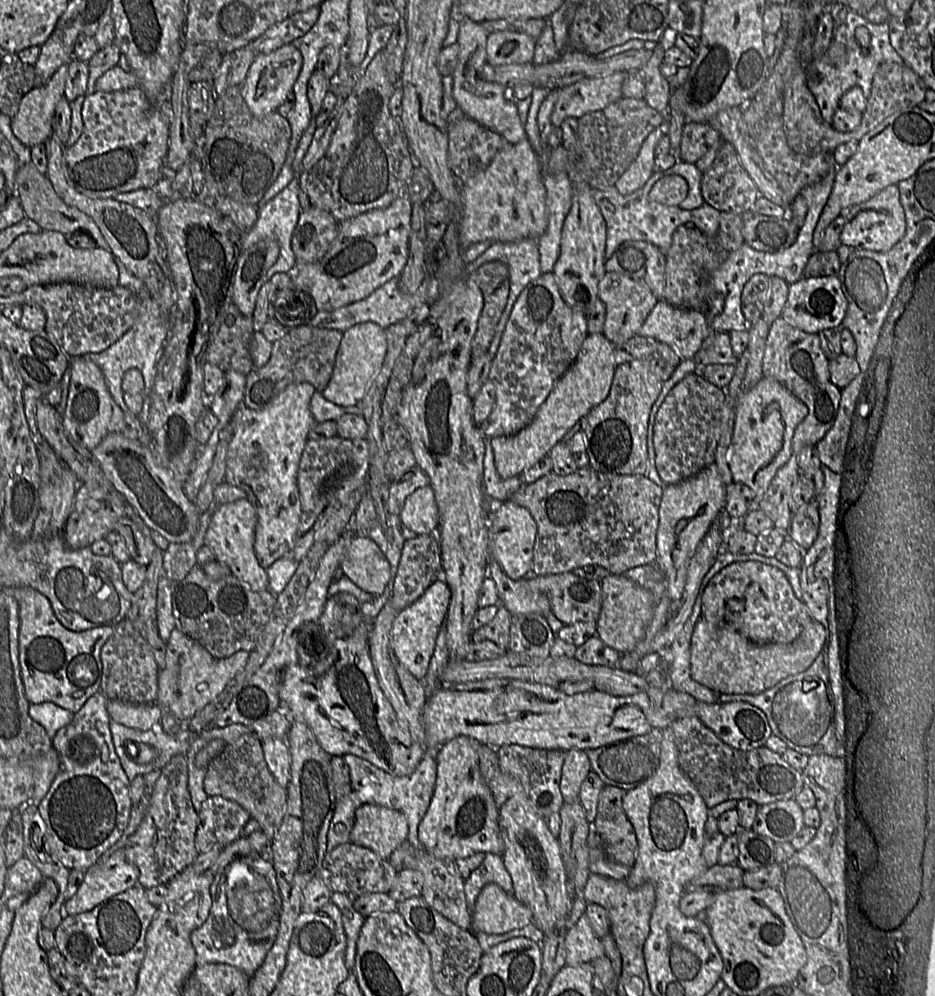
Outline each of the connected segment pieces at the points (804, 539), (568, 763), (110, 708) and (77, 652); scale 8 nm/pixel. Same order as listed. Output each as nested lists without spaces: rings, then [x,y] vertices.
[[[815,498],[793,513],[786,536],[799,548],[807,550],[816,539],[819,522],[819,509]]]
[[[584,750],[565,751],[560,790],[565,802],[578,800],[582,782],[591,771],[590,760]]]
[[[108,700],[106,708],[112,721],[139,730],[152,729],[164,713],[157,704],[139,705],[117,700]]]
[[[30,587],[12,589],[19,604],[19,662],[25,695],[32,704],[53,702],[73,713],[100,691],[103,666],[101,649],[114,628],[100,626],[85,631],[65,628],[55,616],[49,599]]]

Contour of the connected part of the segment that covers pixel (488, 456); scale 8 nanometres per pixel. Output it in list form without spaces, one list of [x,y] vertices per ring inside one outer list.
[[[486,440],[486,453],[484,457],[483,491],[486,498],[495,503],[510,501],[510,497],[523,485],[520,476],[503,479],[499,476],[495,464],[493,449]]]

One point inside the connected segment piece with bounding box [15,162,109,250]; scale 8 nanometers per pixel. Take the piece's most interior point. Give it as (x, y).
(40, 202)

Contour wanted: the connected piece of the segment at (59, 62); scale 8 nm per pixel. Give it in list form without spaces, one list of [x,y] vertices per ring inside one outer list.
[[[59,20],[50,37],[40,46],[40,55],[34,64],[37,86],[45,84],[60,67],[68,64],[73,58],[66,54],[60,34],[61,23]]]

